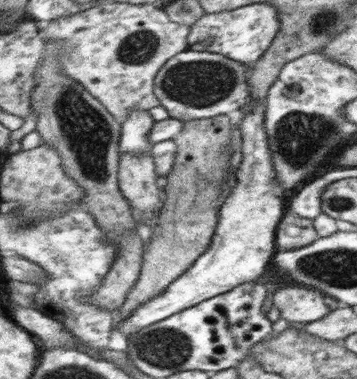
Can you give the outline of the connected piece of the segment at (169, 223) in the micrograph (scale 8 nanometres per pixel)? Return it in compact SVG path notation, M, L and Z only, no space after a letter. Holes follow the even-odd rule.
M227 114L183 121L183 129L174 137L178 144L177 159L173 170L167 175L165 192L167 199L158 214L157 224L153 227L153 236L145 242L142 273L138 283L131 289L126 302L114 314L114 325L127 320L131 311L136 311L149 299L161 296L182 273L195 263L195 260L207 251L211 237L214 237L217 223L217 201L221 185L229 169L229 157L233 155L231 137L233 127ZM203 179L205 185L199 185Z

